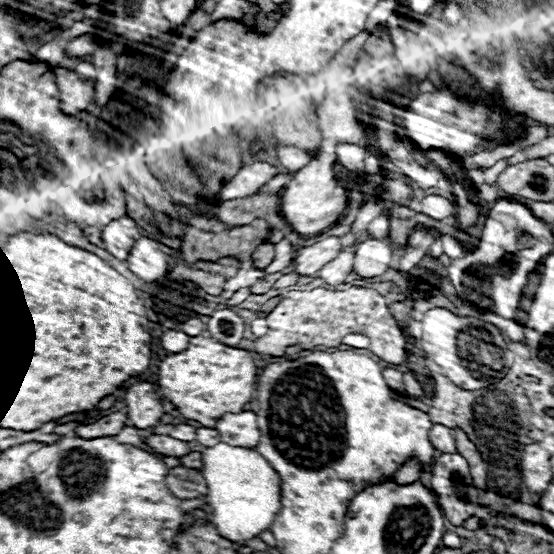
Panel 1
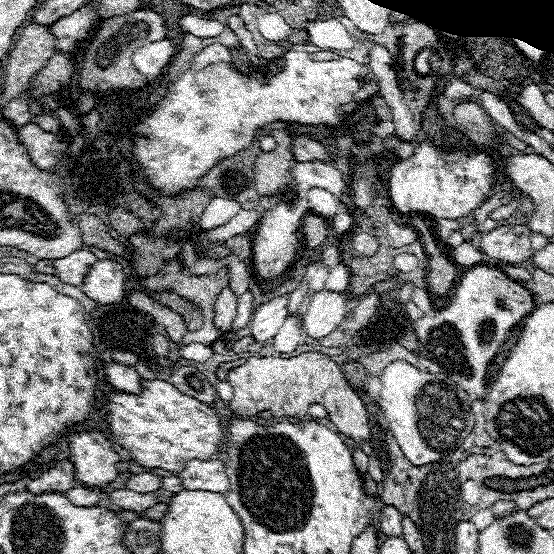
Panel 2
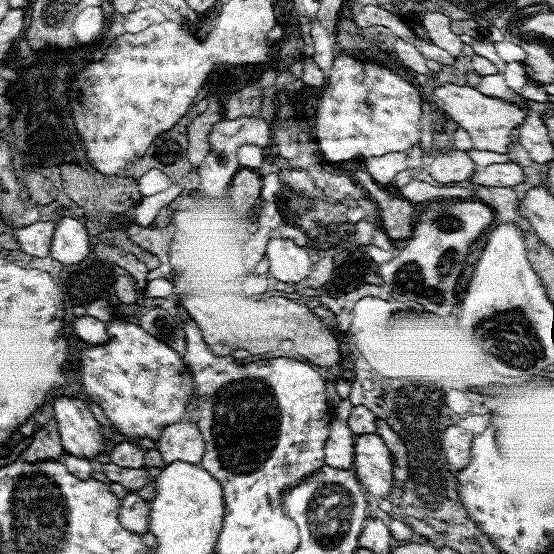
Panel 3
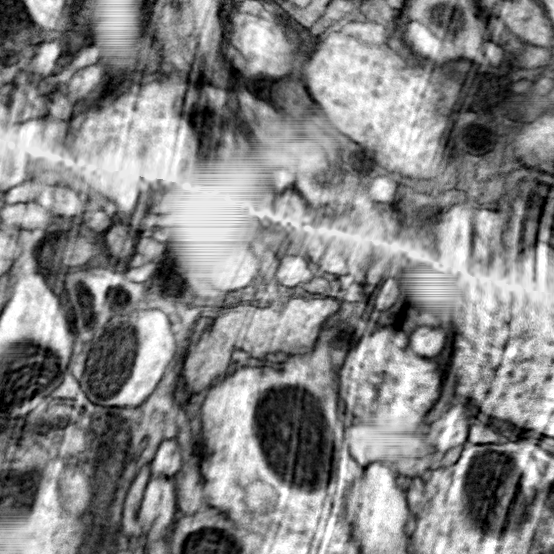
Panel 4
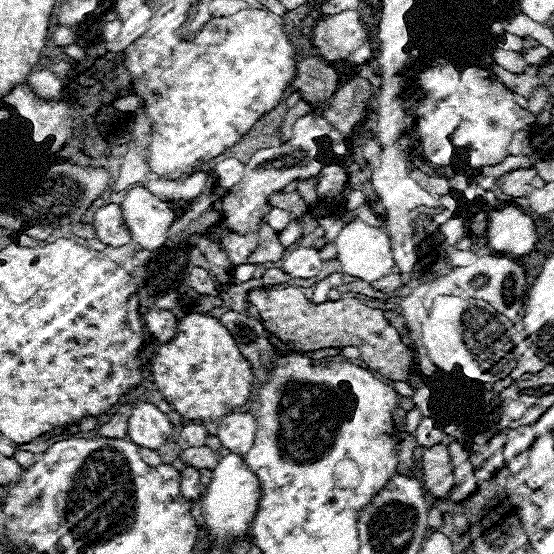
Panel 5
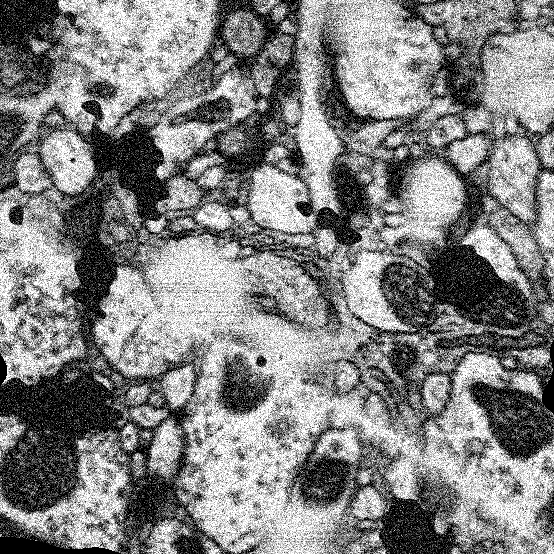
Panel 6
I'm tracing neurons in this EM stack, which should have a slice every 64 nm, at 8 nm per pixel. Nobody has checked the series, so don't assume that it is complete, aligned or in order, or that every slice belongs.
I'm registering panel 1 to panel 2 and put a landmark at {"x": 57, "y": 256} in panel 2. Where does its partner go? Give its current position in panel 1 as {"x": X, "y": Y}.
{"x": 100, "y": 222}

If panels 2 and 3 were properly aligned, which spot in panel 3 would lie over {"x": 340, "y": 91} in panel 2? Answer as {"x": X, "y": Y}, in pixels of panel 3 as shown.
{"x": 267, "y": 23}

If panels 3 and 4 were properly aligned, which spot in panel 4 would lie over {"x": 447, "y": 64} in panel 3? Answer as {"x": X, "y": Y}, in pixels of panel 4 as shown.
{"x": 42, "y": 94}

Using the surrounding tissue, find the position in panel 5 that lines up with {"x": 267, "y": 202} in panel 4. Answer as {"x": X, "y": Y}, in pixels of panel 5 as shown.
{"x": 355, "y": 171}

